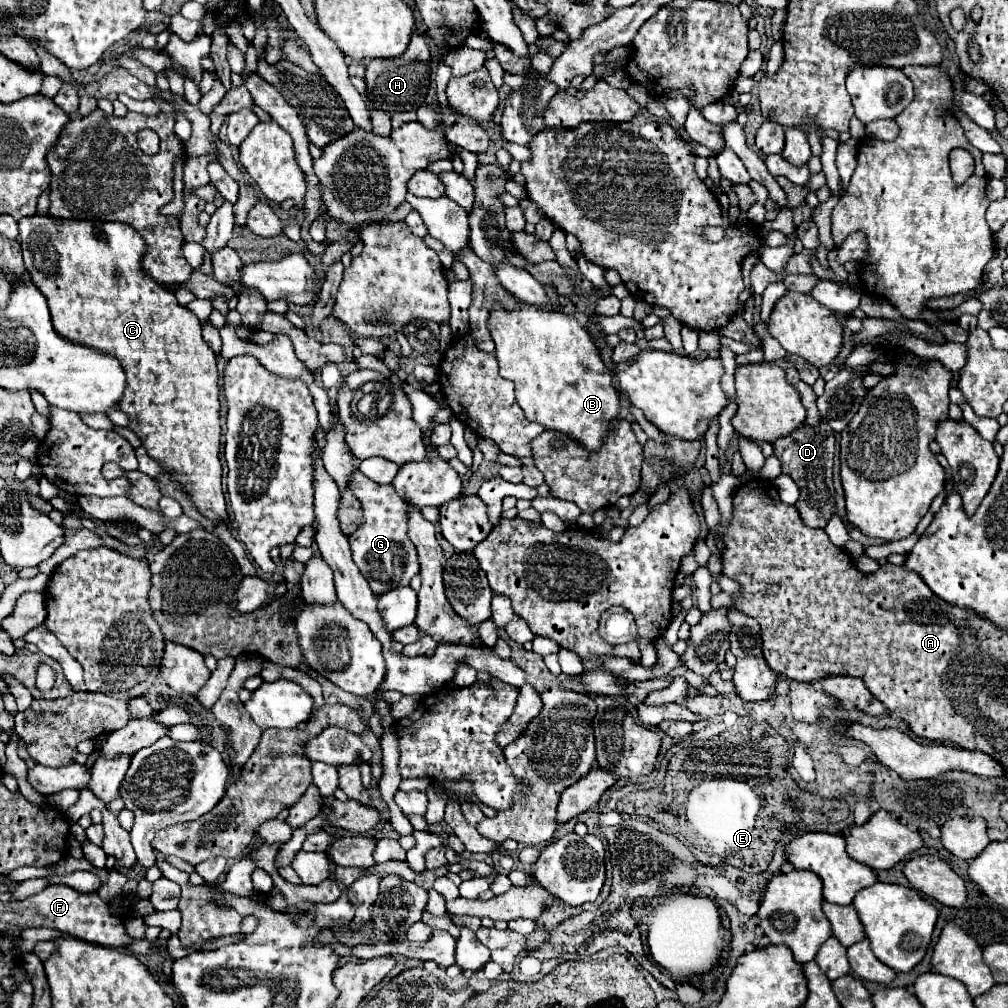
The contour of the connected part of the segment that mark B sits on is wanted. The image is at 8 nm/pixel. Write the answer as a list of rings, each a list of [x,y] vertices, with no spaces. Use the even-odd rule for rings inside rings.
[[[496,306],[490,314],[488,330],[496,344],[494,354],[500,364],[500,376],[514,380],[516,402],[526,418],[542,424],[546,430],[570,436],[586,452],[598,452],[610,432],[610,420],[618,418],[620,396],[612,384],[610,370],[600,358],[600,352],[596,352],[596,344],[592,344],[590,332],[570,314],[542,312],[534,306],[524,306],[514,312],[504,312],[504,308]]]

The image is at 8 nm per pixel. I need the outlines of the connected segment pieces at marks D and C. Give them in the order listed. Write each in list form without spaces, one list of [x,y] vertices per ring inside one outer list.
[[[822,422],[820,428],[800,426],[792,430],[788,436],[780,436],[780,440],[772,444],[774,456],[782,462],[782,474],[788,474],[800,488],[800,498],[796,502],[796,508],[804,524],[808,524],[810,528],[824,528],[834,514],[834,502],[836,502],[836,492],[832,486],[834,444],[836,444],[834,432],[826,422]]]
[[[34,214],[28,216],[24,220],[18,222],[20,228],[20,244],[22,244],[22,254],[24,254],[24,264],[32,276],[34,286],[46,296],[48,300],[48,308],[52,314],[52,322],[56,332],[60,332],[64,338],[92,346],[96,350],[108,352],[112,356],[116,356],[126,372],[126,392],[120,400],[120,410],[126,412],[132,420],[138,420],[138,424],[142,424],[142,430],[134,430],[142,442],[144,448],[148,450],[148,454],[162,462],[164,470],[174,474],[174,480],[178,480],[182,484],[182,488],[192,496],[196,508],[208,516],[210,520],[218,520],[218,518],[228,518],[226,516],[226,502],[224,502],[224,494],[222,494],[222,486],[220,486],[220,478],[222,478],[222,466],[218,460],[218,448],[220,448],[220,404],[218,404],[218,366],[216,366],[216,354],[214,350],[204,342],[202,338],[202,328],[200,328],[200,320],[196,318],[196,314],[192,310],[188,310],[186,306],[178,304],[176,296],[166,290],[162,284],[156,284],[156,280],[152,280],[150,276],[144,276],[144,268],[140,268],[140,260],[144,260],[144,240],[140,240],[140,234],[134,228],[128,228],[128,224],[120,224],[120,222],[96,222],[96,220],[52,220],[52,216],[48,214]]]

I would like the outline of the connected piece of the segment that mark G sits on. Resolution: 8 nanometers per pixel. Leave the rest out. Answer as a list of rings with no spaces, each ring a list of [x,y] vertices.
[[[356,472],[352,476],[352,494],[362,502],[364,510],[364,524],[348,536],[350,550],[354,556],[356,566],[368,580],[372,592],[384,594],[392,588],[408,586],[410,580],[420,572],[418,554],[414,544],[408,540],[406,534],[406,510],[408,502],[402,500],[392,484],[376,484],[374,480],[366,478],[362,472]]]

